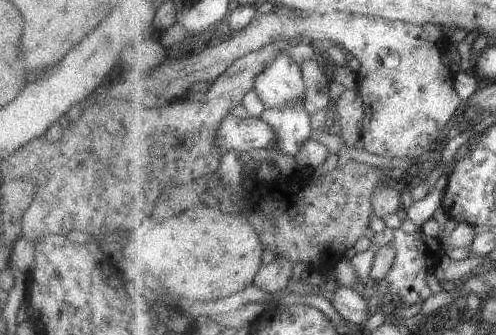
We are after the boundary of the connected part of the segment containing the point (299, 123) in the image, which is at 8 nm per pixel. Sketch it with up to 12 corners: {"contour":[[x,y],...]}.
{"contour":[[302,100],[267,108],[260,118],[280,133],[277,151],[296,157],[312,137]]}

